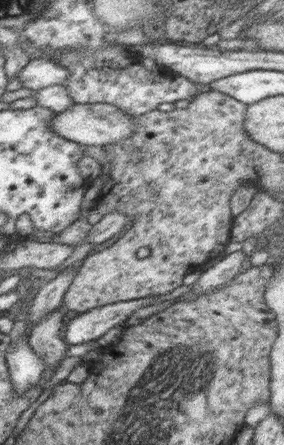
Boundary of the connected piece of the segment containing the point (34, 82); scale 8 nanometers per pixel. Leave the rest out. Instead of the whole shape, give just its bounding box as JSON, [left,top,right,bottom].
[17,59,70,90]

